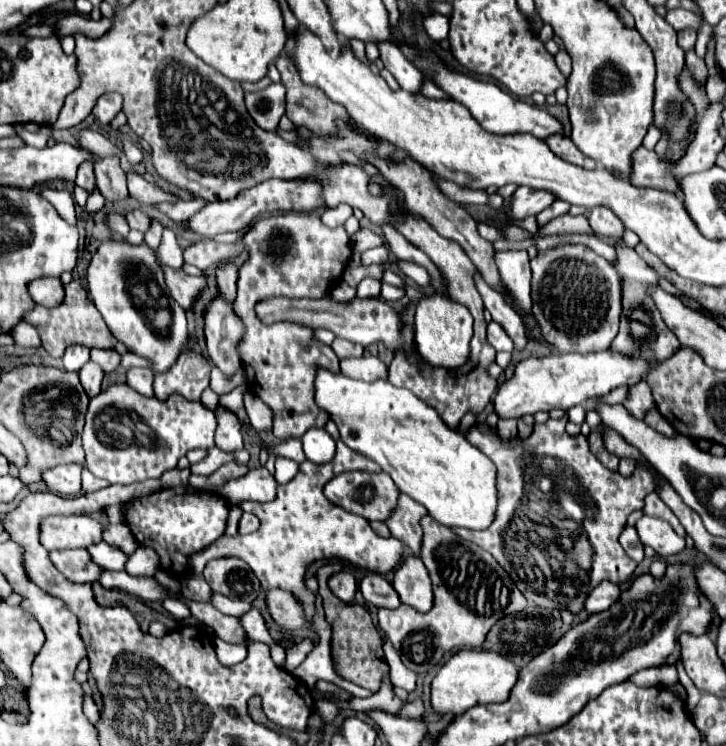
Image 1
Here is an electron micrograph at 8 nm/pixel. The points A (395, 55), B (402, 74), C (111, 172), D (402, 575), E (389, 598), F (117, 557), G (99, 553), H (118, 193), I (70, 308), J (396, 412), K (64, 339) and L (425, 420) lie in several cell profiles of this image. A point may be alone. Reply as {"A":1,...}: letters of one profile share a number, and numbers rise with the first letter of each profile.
{"A":1,"B":1,"C":2,"D":3,"E":4,"F":5,"G":5,"H":2,"I":6,"J":7,"K":6,"L":7}

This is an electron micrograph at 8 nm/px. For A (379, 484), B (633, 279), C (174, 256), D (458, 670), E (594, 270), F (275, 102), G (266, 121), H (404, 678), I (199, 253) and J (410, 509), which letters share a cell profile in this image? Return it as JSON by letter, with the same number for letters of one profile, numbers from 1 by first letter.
{"A":1,"B":2,"C":3,"D":4,"E":5,"F":6,"G":6,"H":7,"I":8,"J":9}

